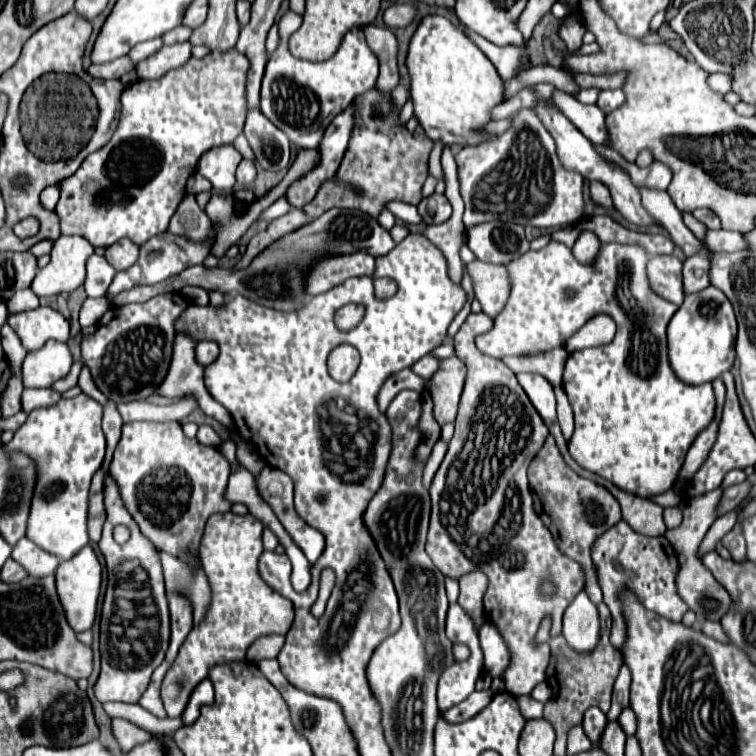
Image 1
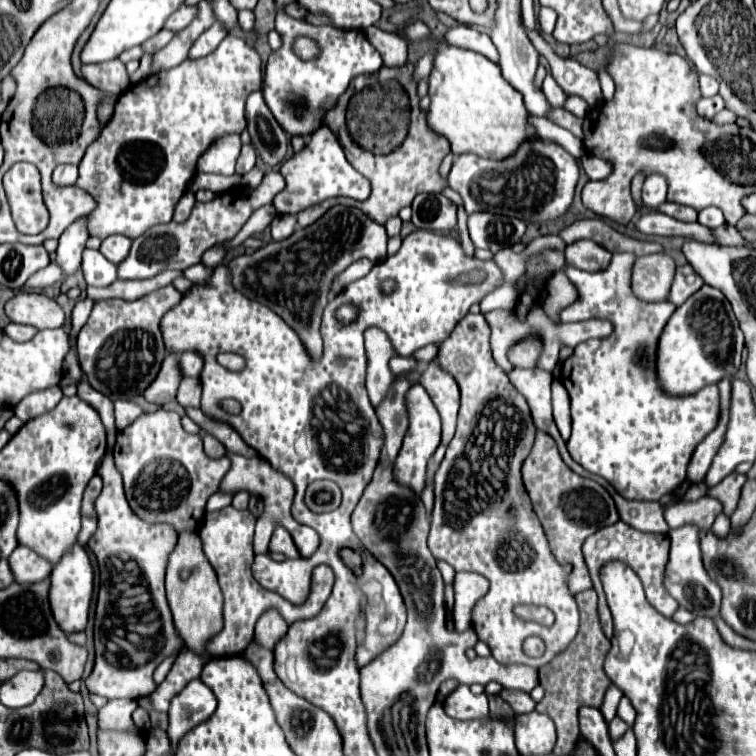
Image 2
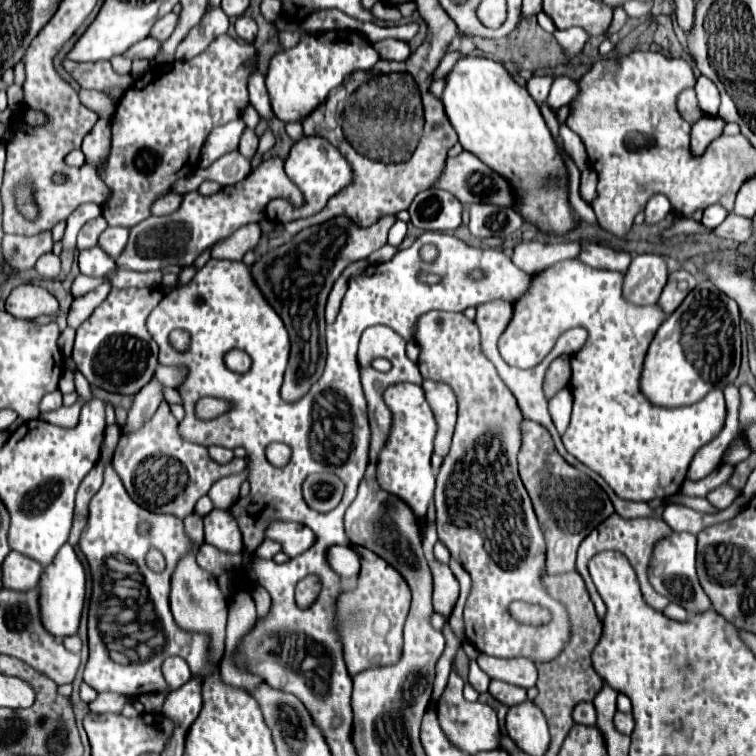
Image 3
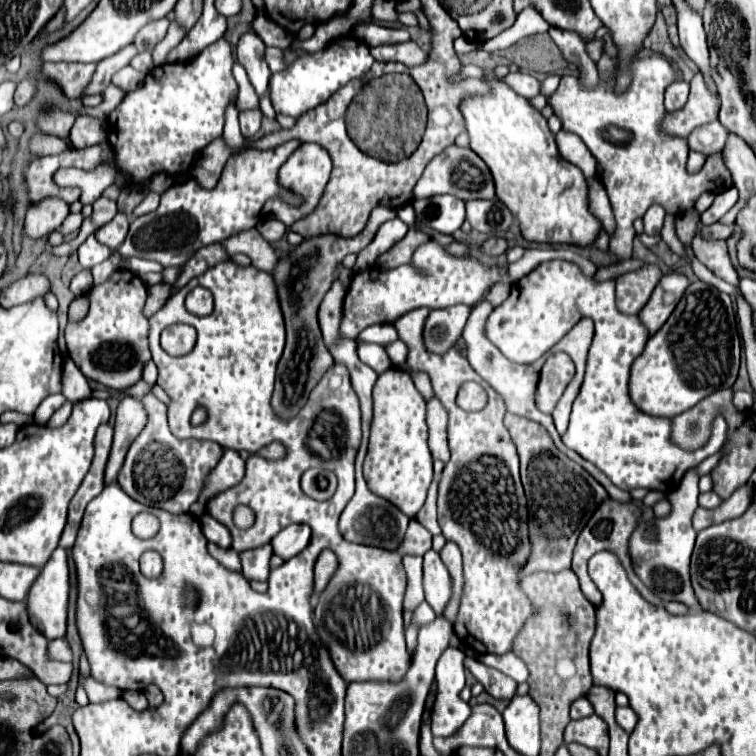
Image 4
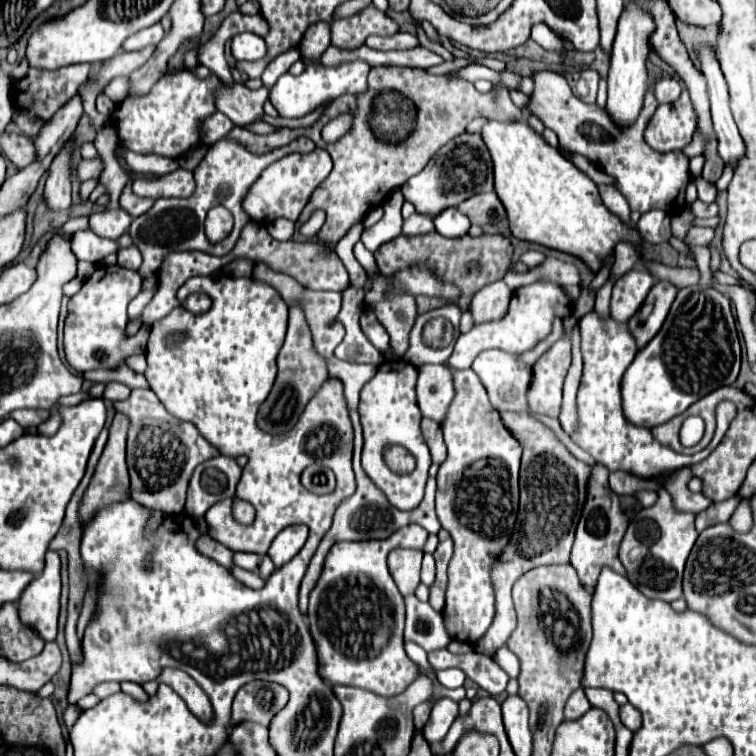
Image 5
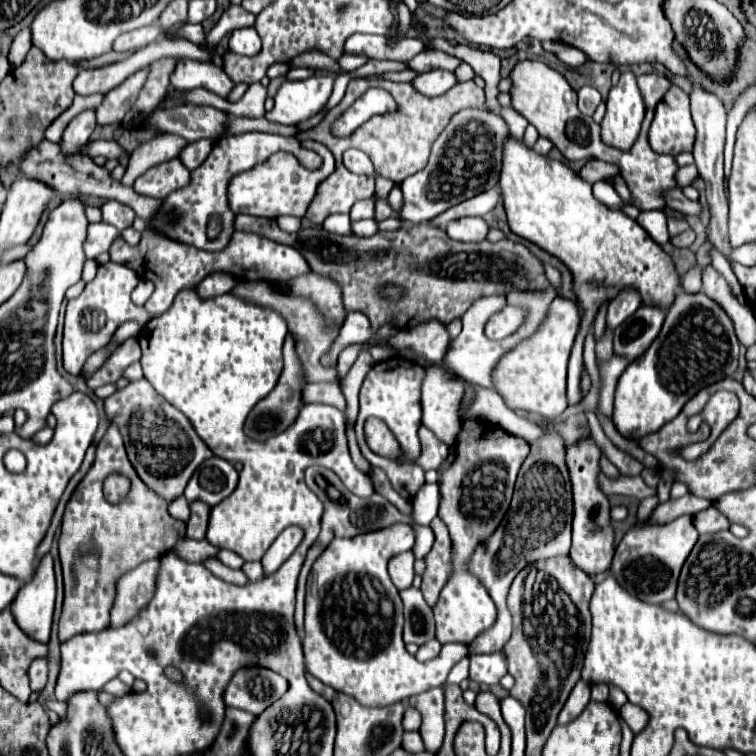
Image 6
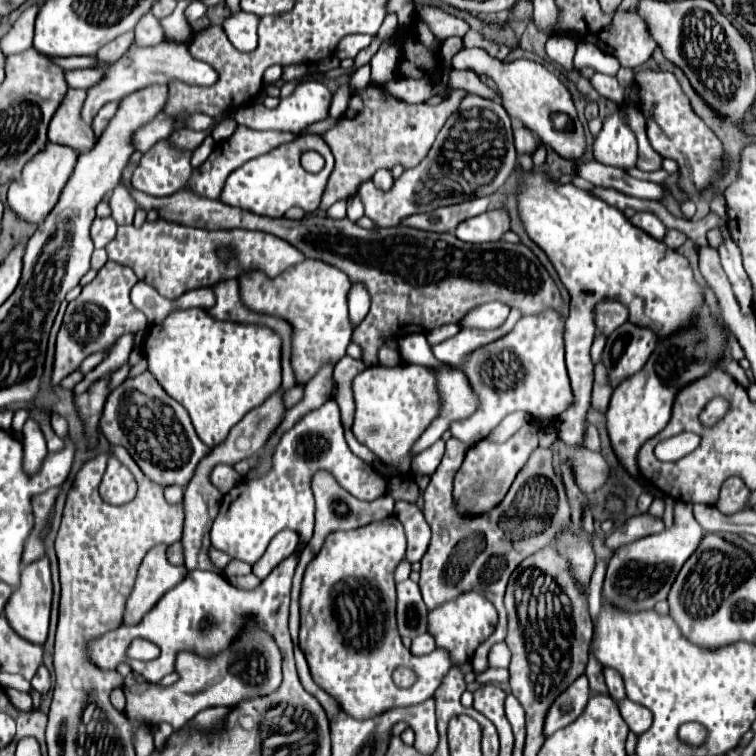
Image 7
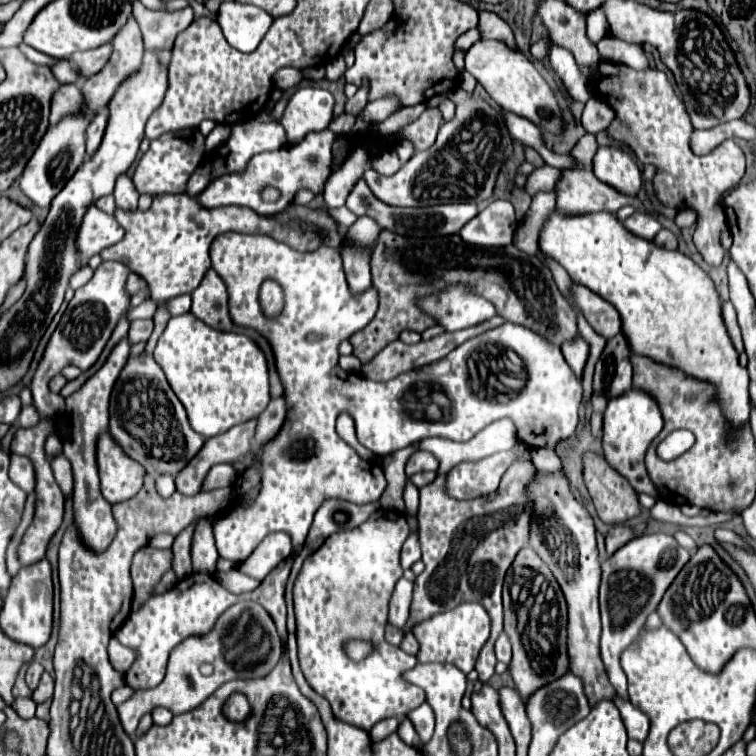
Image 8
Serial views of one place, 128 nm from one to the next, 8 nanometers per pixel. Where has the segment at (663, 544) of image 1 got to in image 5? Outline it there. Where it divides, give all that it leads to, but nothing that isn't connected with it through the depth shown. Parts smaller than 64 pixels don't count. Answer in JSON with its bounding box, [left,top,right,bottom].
[570,462,628,592]

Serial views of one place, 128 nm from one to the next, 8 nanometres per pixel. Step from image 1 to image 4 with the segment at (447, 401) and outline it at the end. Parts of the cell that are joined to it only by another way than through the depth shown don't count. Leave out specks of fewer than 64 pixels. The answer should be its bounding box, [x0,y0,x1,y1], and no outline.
[426,398,450,462]

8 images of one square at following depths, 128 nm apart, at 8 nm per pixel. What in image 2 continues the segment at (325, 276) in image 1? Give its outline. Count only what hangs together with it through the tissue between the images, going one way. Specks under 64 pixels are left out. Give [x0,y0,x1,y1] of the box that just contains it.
[332,258,372,294]

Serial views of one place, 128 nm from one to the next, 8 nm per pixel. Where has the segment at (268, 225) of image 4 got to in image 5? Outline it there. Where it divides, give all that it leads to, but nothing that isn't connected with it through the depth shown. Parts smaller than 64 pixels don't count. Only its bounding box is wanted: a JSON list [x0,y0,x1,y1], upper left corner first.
[268,220,296,240]

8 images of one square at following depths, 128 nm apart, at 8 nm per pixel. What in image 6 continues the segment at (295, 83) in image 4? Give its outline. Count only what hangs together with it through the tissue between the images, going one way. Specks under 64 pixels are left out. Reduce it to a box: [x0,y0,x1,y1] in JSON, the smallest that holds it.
[264,74,396,136]

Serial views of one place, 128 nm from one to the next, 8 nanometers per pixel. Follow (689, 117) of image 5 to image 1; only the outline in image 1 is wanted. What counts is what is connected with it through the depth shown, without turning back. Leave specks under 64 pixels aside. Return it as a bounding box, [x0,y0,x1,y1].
[708,74,730,94]

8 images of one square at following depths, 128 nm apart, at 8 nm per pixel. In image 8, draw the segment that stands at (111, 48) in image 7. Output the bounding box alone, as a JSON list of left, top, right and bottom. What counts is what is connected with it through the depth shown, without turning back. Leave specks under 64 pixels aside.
[68,44,110,80]

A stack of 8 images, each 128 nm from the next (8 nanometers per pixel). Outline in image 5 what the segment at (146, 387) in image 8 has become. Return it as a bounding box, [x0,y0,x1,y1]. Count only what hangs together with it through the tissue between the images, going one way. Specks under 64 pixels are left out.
[114,388,218,514]

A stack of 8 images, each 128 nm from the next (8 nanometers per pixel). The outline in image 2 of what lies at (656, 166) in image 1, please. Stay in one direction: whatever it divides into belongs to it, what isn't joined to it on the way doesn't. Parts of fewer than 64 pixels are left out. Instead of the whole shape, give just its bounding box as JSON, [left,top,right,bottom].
[642,176,666,210]

